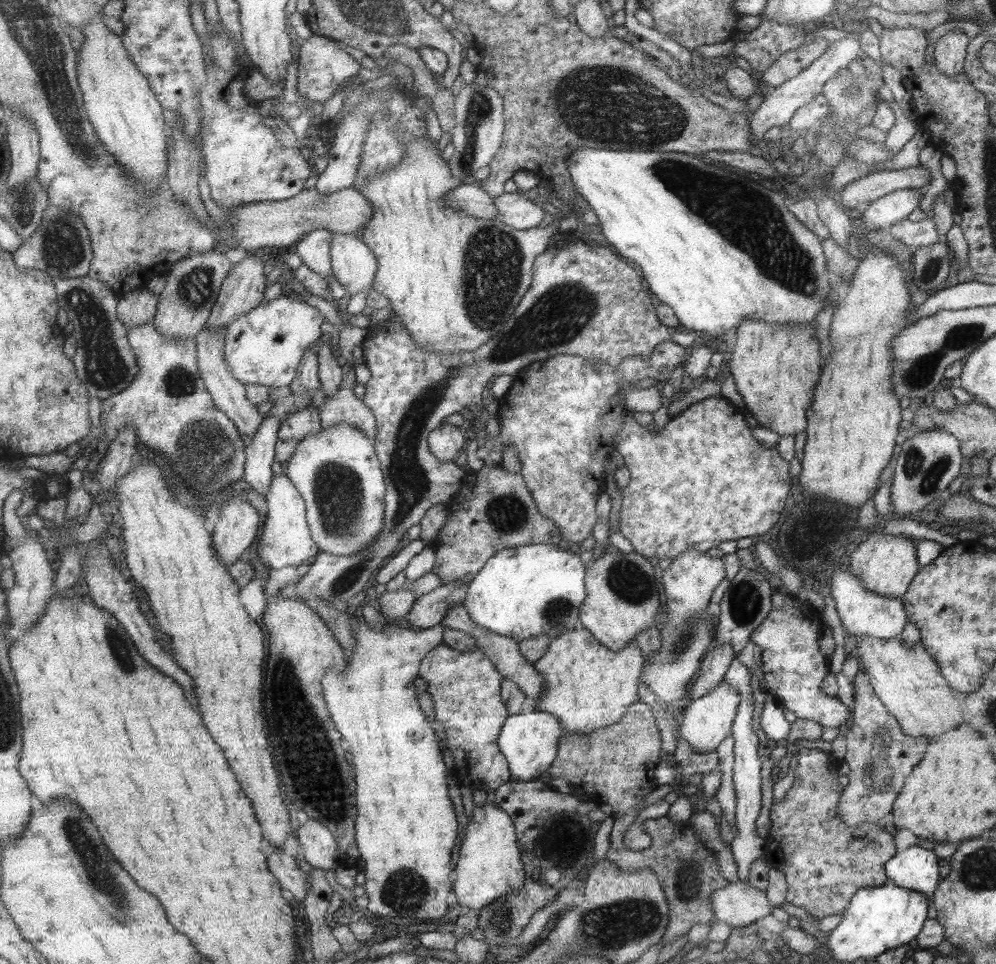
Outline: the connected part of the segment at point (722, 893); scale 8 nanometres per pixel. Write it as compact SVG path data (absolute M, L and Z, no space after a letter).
M739 880L729 883L725 888L713 891L712 896L709 896L709 906L713 910L713 921L721 920L731 929L751 925L755 920L767 916L775 908L767 901L765 892Z

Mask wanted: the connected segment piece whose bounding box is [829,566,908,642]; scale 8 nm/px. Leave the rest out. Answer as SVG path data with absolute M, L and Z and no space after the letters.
M839 566L832 570L829 578L829 588L831 596L835 600L835 608L843 630L853 636L854 640L859 641L859 637L877 637L879 639L889 639L897 637L908 624L908 617L905 616L904 604L901 598L885 597L877 595L861 585L857 575L853 575L849 569L841 570Z

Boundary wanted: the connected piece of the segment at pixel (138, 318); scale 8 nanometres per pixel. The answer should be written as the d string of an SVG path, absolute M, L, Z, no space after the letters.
M147 287L129 291L119 300L119 319L124 321L128 329L135 325L143 325L151 321L157 306L157 295L151 293Z

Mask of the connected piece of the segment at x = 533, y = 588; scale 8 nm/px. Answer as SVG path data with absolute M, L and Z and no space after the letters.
M521 545L501 549L470 580L461 604L469 613L469 619L485 630L512 638L515 642L547 635L549 640L578 628L581 603L585 600L583 588L583 564L579 555L561 552L559 545Z

